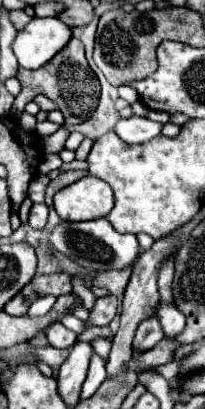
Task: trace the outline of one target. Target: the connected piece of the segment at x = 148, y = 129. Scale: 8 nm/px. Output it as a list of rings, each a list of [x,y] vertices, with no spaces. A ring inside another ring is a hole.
[[[143,117],[119,119],[115,125],[115,133],[125,143],[145,143],[145,141],[161,135],[161,129],[163,129],[161,123],[155,123],[155,121],[143,119]]]

